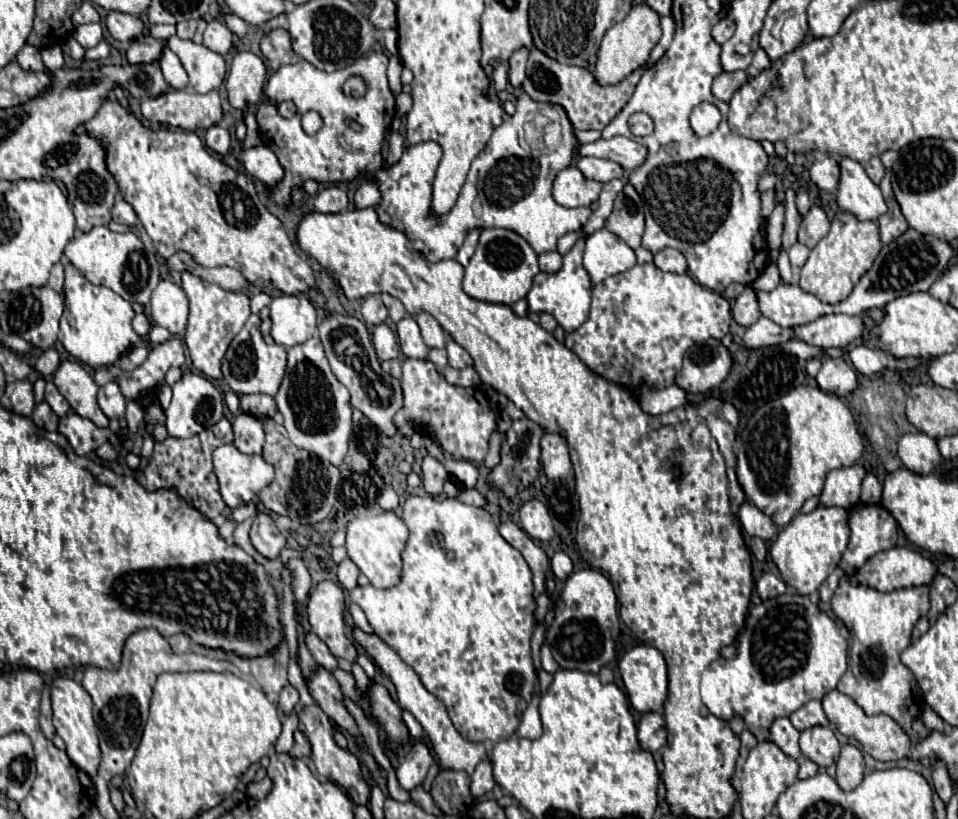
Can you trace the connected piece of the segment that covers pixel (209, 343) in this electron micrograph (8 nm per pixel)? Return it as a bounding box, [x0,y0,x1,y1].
[183,273,249,379]

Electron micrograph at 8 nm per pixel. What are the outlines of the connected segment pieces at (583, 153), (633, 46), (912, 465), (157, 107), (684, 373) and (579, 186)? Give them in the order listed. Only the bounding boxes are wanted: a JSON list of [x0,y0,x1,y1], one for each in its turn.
[[577,137,647,171],[595,5,661,85],[897,431,941,475],[141,89,221,131],[675,339,731,393],[553,165,601,207]]

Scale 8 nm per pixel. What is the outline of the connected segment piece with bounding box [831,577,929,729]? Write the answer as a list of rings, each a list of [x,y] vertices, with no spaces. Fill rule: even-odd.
[[[843,577],[833,593],[831,609],[845,623],[851,633],[849,647],[849,669],[853,671],[857,685],[853,699],[865,711],[865,715],[885,713],[893,717],[903,729],[909,729],[911,721],[917,719],[919,705],[915,701],[915,677],[899,661],[901,651],[911,641],[911,629],[929,611],[929,587],[897,589],[891,593],[881,593],[871,587],[843,589]]]

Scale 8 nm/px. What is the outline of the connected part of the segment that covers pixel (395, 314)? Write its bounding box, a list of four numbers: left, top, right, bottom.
[381,293,407,323]

